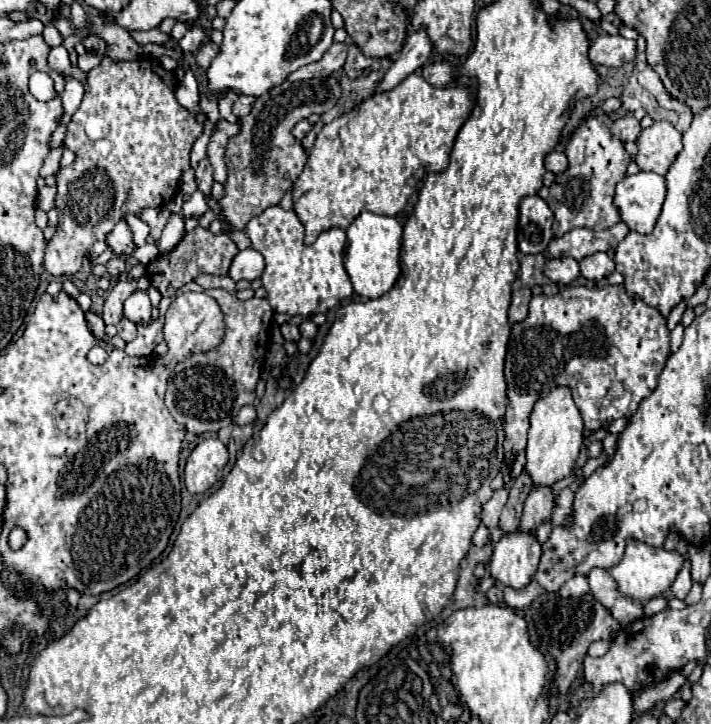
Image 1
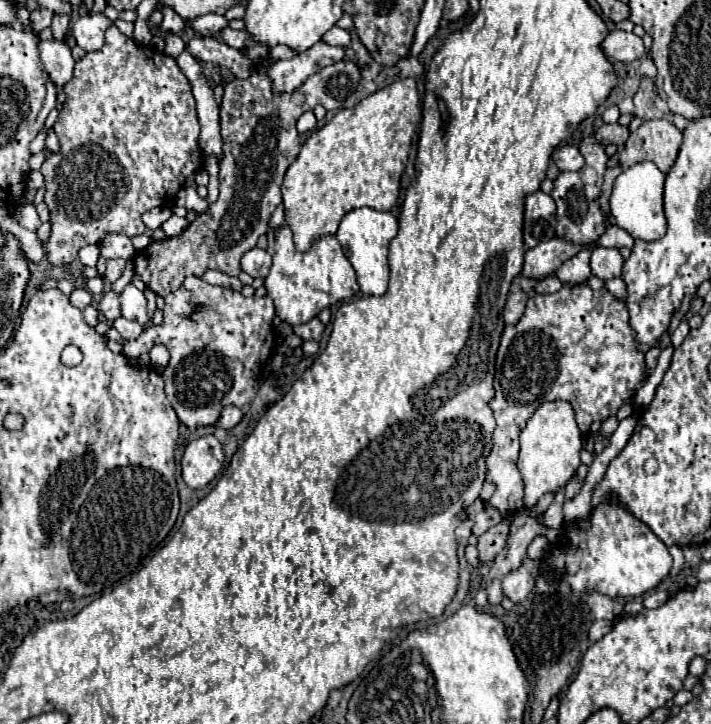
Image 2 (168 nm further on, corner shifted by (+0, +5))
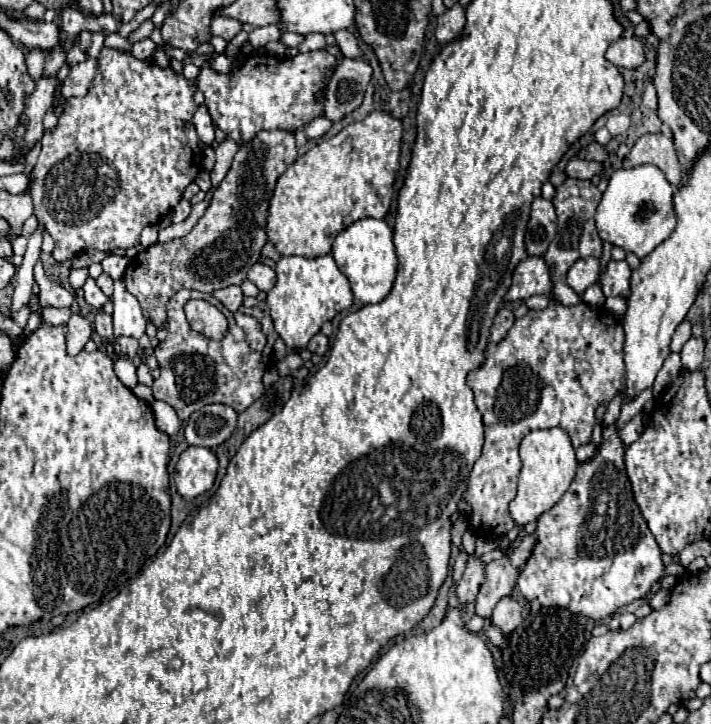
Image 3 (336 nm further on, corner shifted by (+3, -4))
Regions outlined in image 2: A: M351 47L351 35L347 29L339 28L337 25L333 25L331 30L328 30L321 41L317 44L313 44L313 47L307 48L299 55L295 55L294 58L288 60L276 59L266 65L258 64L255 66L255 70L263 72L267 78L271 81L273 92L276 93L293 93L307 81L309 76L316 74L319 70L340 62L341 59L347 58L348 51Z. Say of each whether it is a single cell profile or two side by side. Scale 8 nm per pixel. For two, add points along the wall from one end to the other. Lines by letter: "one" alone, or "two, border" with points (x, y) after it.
A: two, border (321, 41), (331, 45), (339, 45), (347, 51)

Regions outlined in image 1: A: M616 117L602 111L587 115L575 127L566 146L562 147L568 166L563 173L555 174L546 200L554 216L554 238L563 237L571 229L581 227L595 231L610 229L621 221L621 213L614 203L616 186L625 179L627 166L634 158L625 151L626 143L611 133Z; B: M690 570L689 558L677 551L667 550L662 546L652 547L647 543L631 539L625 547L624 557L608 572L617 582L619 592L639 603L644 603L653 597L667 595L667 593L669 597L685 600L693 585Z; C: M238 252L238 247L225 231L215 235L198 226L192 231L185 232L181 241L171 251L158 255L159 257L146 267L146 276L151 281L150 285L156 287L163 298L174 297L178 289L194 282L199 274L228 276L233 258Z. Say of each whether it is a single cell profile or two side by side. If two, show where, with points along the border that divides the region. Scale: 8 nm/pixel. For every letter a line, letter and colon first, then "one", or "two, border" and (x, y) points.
A: one
B: two, border (685, 557), (670, 585), (668, 593)
C: one

